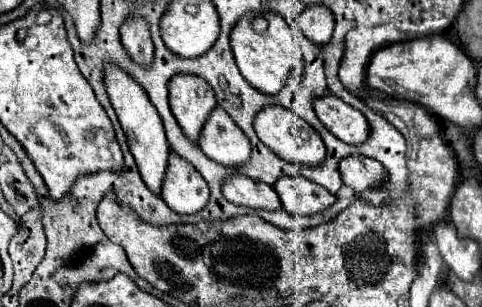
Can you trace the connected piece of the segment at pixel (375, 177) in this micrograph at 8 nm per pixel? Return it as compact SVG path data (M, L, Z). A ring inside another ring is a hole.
M349 155L339 161L339 173L347 187L361 193L367 187L375 187L385 179L385 169L371 157Z

